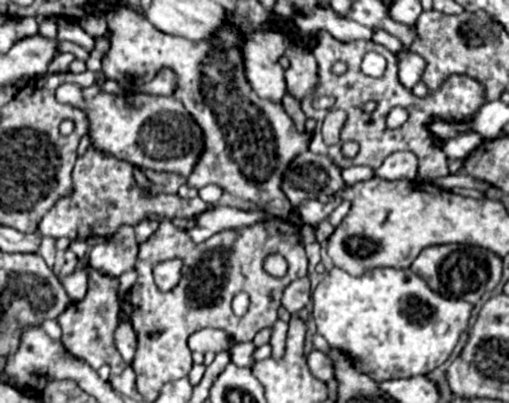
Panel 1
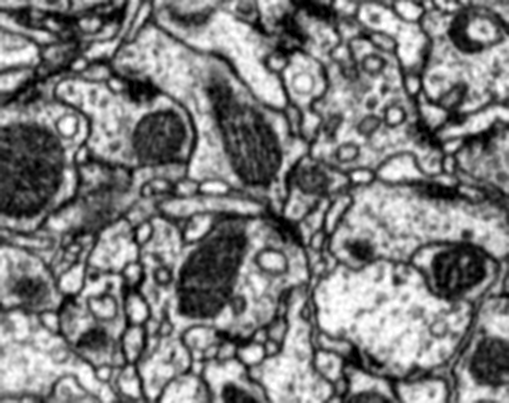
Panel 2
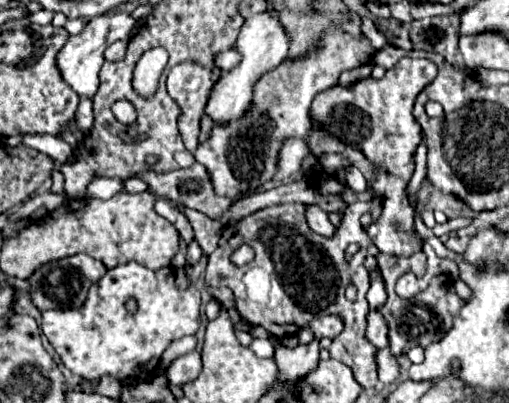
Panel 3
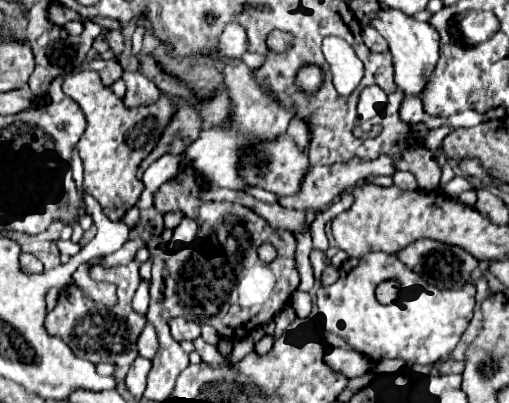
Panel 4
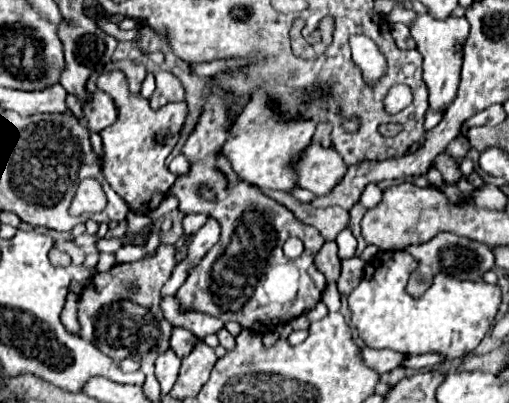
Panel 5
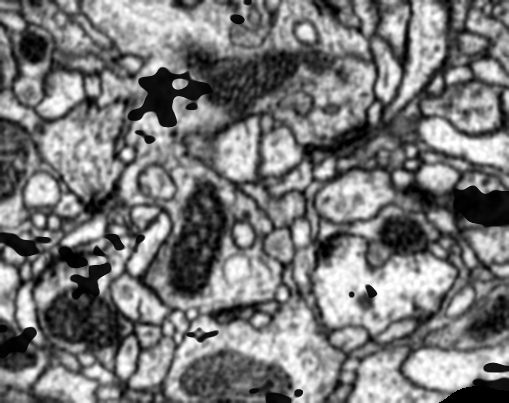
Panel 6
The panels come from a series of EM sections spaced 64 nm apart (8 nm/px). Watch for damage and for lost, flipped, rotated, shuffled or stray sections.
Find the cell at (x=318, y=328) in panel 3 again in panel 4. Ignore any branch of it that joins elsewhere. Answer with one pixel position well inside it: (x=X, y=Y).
(x=181, y=329)

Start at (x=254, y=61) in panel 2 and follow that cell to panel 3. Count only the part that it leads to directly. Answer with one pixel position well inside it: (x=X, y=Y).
(x=262, y=42)

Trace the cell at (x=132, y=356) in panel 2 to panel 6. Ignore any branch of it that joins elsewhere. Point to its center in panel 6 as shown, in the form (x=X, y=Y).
(x=149, y=336)

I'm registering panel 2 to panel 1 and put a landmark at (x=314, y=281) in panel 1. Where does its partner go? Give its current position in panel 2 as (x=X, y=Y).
(x=314, y=281)

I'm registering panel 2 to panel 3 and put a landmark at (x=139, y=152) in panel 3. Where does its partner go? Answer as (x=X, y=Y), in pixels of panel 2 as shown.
(x=362, y=144)

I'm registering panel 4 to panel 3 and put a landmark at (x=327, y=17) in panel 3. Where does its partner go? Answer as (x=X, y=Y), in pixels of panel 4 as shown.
(x=163, y=26)

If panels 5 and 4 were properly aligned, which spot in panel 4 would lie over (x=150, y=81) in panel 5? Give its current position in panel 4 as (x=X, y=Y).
(x=122, y=84)

